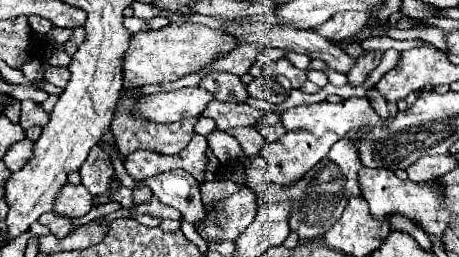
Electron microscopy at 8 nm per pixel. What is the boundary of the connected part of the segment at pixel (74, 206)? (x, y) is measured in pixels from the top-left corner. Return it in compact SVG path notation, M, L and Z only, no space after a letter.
M65 183L61 195L57 197L57 203L53 203L53 211L57 211L59 215L87 215L87 211L91 211L93 207L93 195L83 187L83 185L71 185Z

